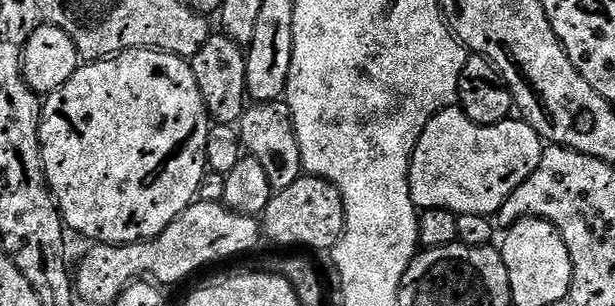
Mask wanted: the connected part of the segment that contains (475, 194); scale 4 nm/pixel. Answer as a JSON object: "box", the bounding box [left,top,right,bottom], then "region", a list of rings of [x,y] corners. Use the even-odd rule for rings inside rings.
{"box":[408,108,545,217],"region":[[[446,108],[426,123],[412,152],[408,163],[412,201],[420,211],[449,209],[457,215],[469,213],[483,217],[499,214],[502,203],[534,175],[545,148],[534,127],[523,119],[479,125],[463,109]]]}

